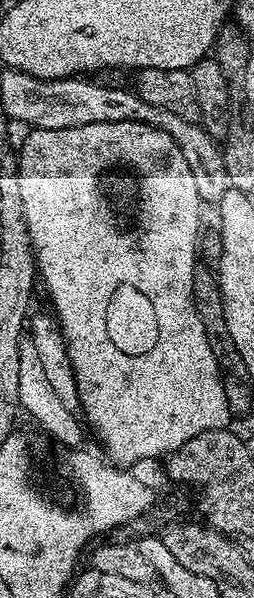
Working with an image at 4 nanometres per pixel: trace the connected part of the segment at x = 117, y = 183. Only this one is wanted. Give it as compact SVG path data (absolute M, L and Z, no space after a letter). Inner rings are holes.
M128 120L93 122L89 126L73 126L65 130L37 128L28 133L23 140L23 149L17 152L21 202L25 202L25 222L31 235L42 287L44 284L51 295L51 304L55 307L53 315L59 331L63 333L63 344L67 347L75 371L86 427L95 431L100 446L107 451L106 459L116 466L131 466L127 464L135 464L138 460L155 460L158 456L166 458L185 446L191 438L197 438L197 434L228 427L233 417L225 398L223 377L219 375L219 363L209 346L209 338L205 338L205 326L201 326L201 318L193 302L193 278L201 235L201 201L197 194L197 182L193 182L193 174L189 171L189 162L185 162L185 154L181 154L177 142L173 142L173 138L169 138L169 134L159 128Z

